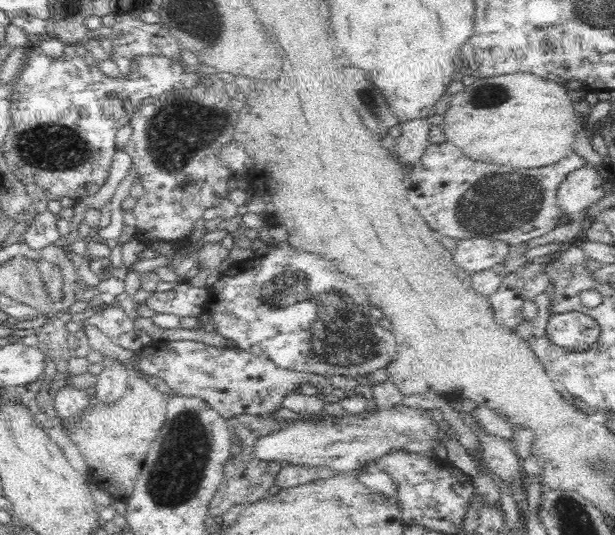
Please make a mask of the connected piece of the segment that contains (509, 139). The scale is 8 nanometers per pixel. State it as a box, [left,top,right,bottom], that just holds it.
[441,73,579,169]

